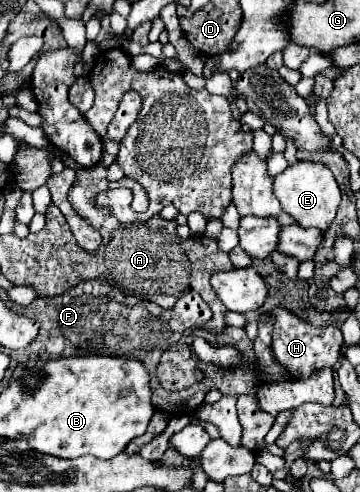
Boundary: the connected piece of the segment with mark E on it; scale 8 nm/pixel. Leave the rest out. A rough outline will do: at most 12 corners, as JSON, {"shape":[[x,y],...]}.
{"shape":[[299,160],[273,194],[299,226],[329,230],[339,186],[325,164]]}

